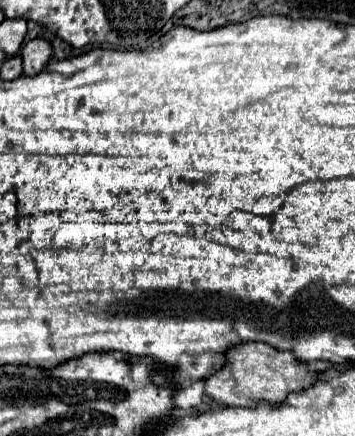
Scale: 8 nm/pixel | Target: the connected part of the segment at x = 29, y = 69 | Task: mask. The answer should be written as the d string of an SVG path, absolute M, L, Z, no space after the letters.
M33 39L23 45L21 59L23 59L23 73L37 75L51 57L51 45L45 39Z

